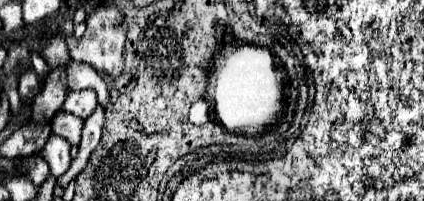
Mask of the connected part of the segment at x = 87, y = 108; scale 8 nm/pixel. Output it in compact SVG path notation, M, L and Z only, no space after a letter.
M84 89L84 91L68 93L68 97L62 103L60 111L72 113L72 115L76 115L76 117L80 117L84 121L84 119L88 119L94 113L96 105L98 105L96 103L96 93L92 89Z

